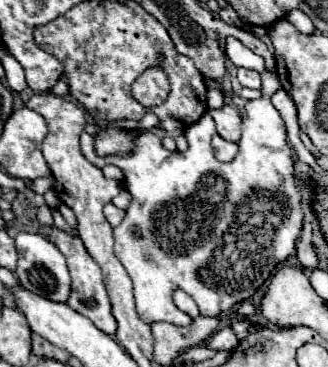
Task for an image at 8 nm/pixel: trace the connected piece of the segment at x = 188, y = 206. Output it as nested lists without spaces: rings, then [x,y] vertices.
[[[227,40],[227,56],[239,68],[249,68],[261,74],[261,98],[247,100],[243,136],[239,140],[239,152],[231,162],[217,162],[209,140],[209,112],[205,112],[193,126],[185,130],[189,142],[187,152],[169,152],[163,148],[161,138],[153,132],[143,132],[135,140],[135,150],[129,156],[97,156],[93,148],[93,136],[81,132],[81,154],[103,168],[113,164],[123,170],[123,186],[131,194],[131,204],[123,222],[115,232],[115,254],[133,280],[133,294],[137,300],[137,314],[143,322],[171,322],[171,296],[181,288],[199,306],[201,316],[219,316],[231,310],[235,304],[251,298],[255,290],[269,278],[279,262],[285,262],[293,252],[297,238],[301,236],[303,210],[301,188],[295,178],[293,150],[287,142],[287,128],[281,114],[271,104],[271,96],[281,88],[277,72],[265,68],[265,60],[245,48],[239,40]]]

